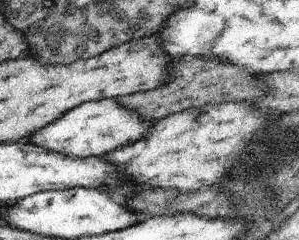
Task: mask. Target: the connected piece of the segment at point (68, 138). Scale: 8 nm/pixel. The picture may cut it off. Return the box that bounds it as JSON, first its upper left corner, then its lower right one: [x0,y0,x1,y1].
[29,98,153,159]

